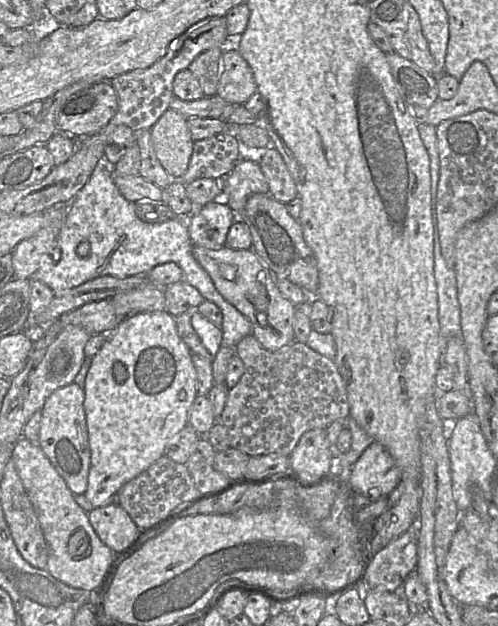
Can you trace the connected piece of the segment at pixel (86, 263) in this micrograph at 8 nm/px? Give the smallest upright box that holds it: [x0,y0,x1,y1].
[32,160,252,349]

